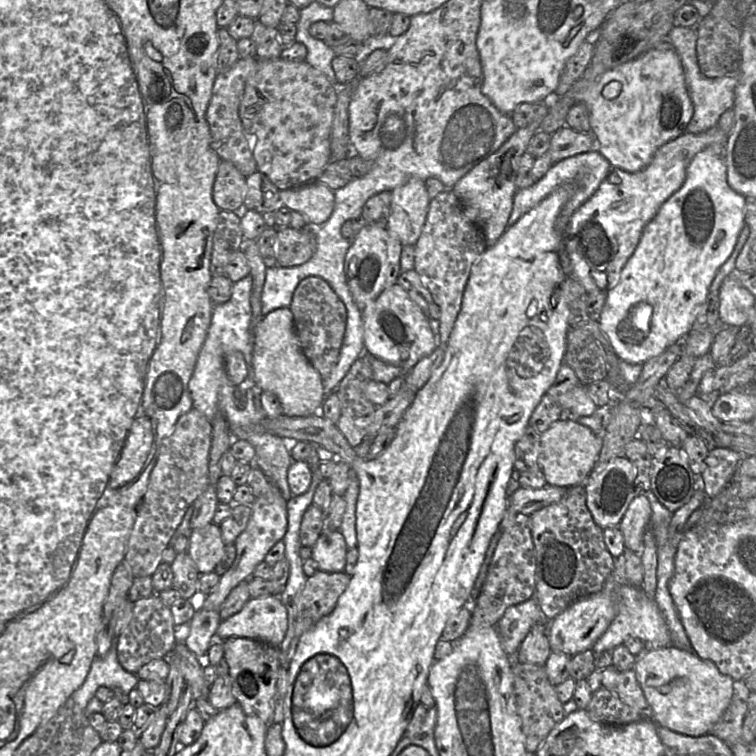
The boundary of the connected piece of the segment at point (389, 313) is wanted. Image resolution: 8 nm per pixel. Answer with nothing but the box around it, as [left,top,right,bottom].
[362,283,436,370]

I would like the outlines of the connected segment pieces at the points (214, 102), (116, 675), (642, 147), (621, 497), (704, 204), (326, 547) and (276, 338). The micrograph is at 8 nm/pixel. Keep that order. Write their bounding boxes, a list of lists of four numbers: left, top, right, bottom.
[[206,57,257,178],[71,639,138,710],[571,40,693,173],[583,456,644,529],[598,145,747,364],[312,530,348,572],[252,308,327,417]]

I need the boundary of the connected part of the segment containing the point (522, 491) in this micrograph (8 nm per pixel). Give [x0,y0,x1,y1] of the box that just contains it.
[508,484,567,515]

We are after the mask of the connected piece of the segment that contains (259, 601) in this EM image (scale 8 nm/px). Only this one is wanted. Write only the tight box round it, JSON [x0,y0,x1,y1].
[214,596,287,647]

